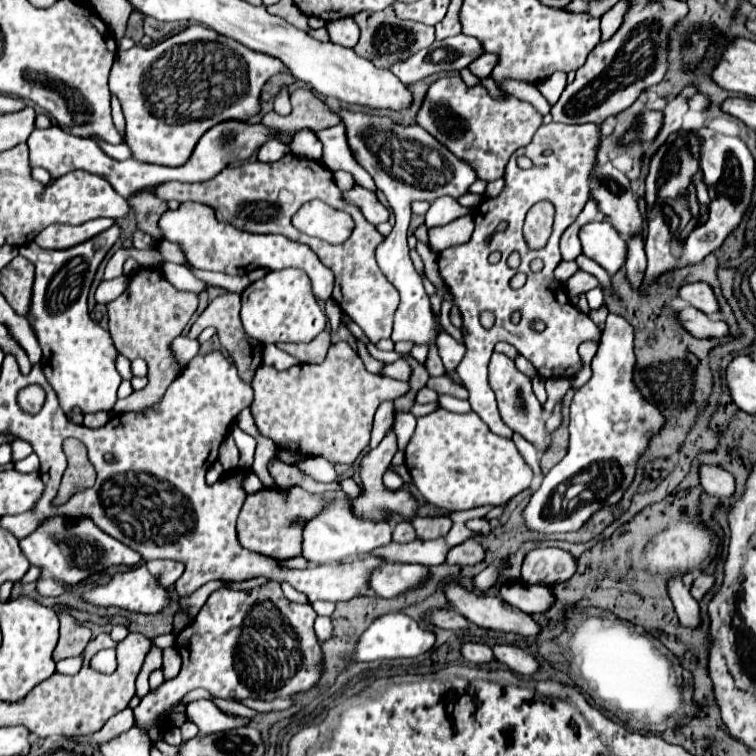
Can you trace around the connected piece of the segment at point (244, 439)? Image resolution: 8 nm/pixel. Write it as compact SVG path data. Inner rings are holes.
M232 425L230 429L230 435L234 437L236 441L236 447L240 449L240 469L248 469L252 465L252 459L254 459L254 449L256 449L256 441L252 435L244 433L238 425Z

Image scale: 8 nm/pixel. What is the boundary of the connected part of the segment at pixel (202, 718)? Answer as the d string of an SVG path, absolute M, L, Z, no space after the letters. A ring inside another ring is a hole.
M206 699L188 703L186 713L188 713L188 719L198 725L200 735L212 735L212 733L222 733L236 727L252 725L252 719L240 717L240 715L228 715L220 711L212 701L206 701Z

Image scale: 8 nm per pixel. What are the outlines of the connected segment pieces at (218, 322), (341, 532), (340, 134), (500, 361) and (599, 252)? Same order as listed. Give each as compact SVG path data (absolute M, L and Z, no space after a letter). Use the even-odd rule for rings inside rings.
M224 293L220 297L216 297L214 301L210 301L210 305L204 309L204 313L196 319L196 323L192 325L188 332L188 337L196 339L199 335L199 331L204 331L206 327L214 327L216 329L216 335L220 339L220 345L228 351L230 359L234 361L236 369L238 369L238 375L242 377L244 383L252 383L254 379L254 371L262 365L262 351L264 351L264 345L258 343L256 339L252 339L250 335L246 335L242 323L240 323L240 295L238 293Z
M334 501L318 517L314 517L312 521L308 521L304 525L302 557L306 557L310 563L316 563L316 565L338 563L346 557L368 555L374 549L378 549L382 545L388 545L392 541L390 535L392 535L392 525L390 523L372 523L372 521L356 519L346 501Z
M340 123L332 129L324 129L318 133L322 145L324 145L324 153L322 153L322 159L326 163L326 167L338 171L348 171L352 173L354 181L360 183L362 187L368 187L372 191L376 191L376 185L374 185L374 179L370 177L370 173L354 159L354 153L348 145L348 139L346 139L346 125Z
M494 353L490 359L490 385L498 399L498 409L502 421L514 431L520 433L526 441L530 441L540 453L548 449L548 429L542 419L542 403L536 399L532 391L532 381L524 373L520 373L510 357L504 353Z
M606 221L588 223L580 229L584 255L600 263L610 275L616 275L626 263L626 241Z

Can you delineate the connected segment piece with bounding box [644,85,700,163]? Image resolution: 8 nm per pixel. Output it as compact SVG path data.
M686 85L686 87L668 103L668 107L664 109L664 127L662 127L658 139L656 139L656 147L646 149L644 163L646 163L646 159L658 149L658 145L662 145L662 143L668 139L670 133L674 133L674 131L678 131L678 129L682 127L682 117L684 117L686 111L688 111L688 99L690 99L692 95L696 95L696 93L700 93L700 89L698 89L696 85Z

